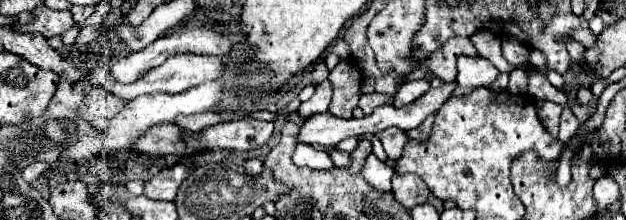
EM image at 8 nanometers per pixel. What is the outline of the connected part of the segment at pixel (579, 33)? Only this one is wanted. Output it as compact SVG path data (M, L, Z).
M582 26L577 30L572 30L571 37L584 45L585 48L593 47L597 40L597 37L591 33L587 26Z

